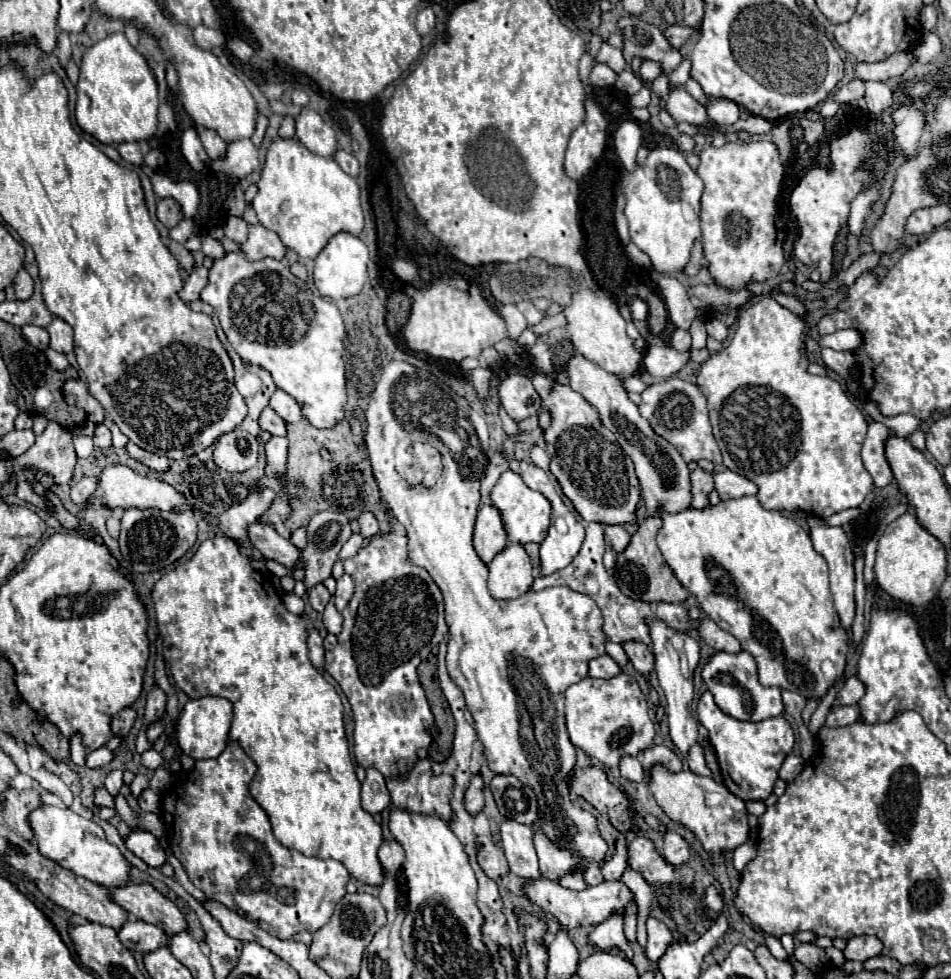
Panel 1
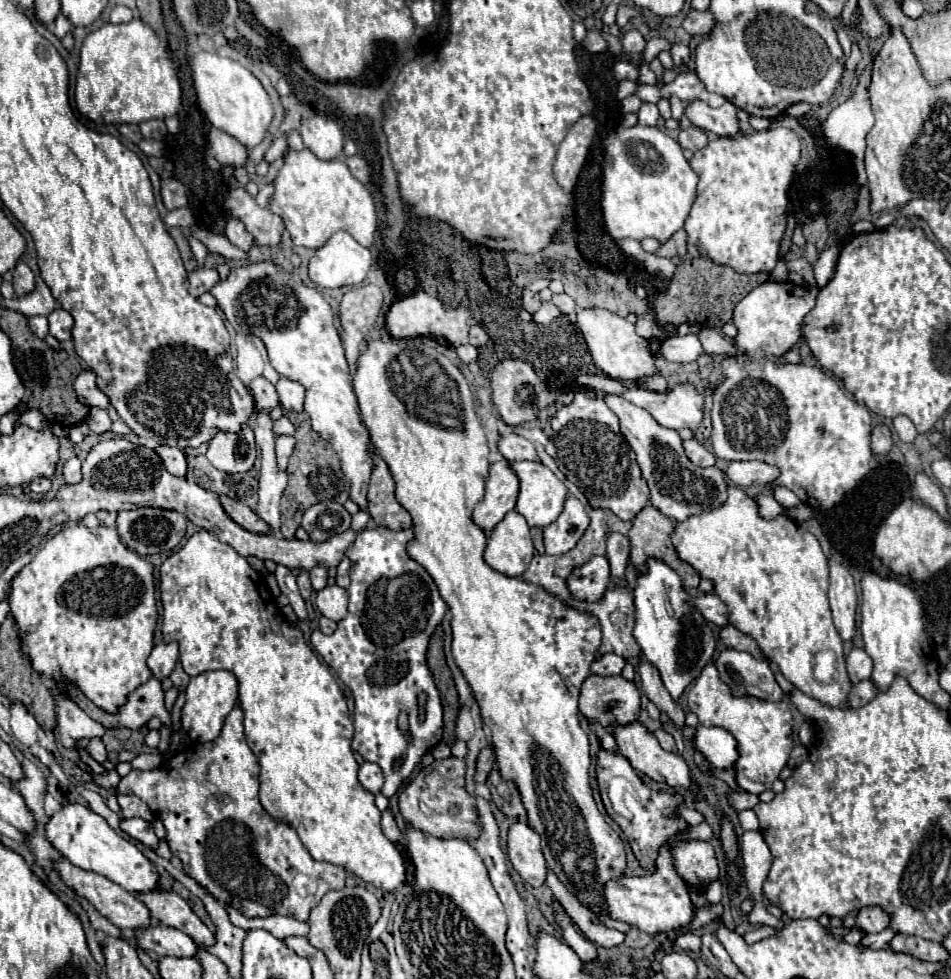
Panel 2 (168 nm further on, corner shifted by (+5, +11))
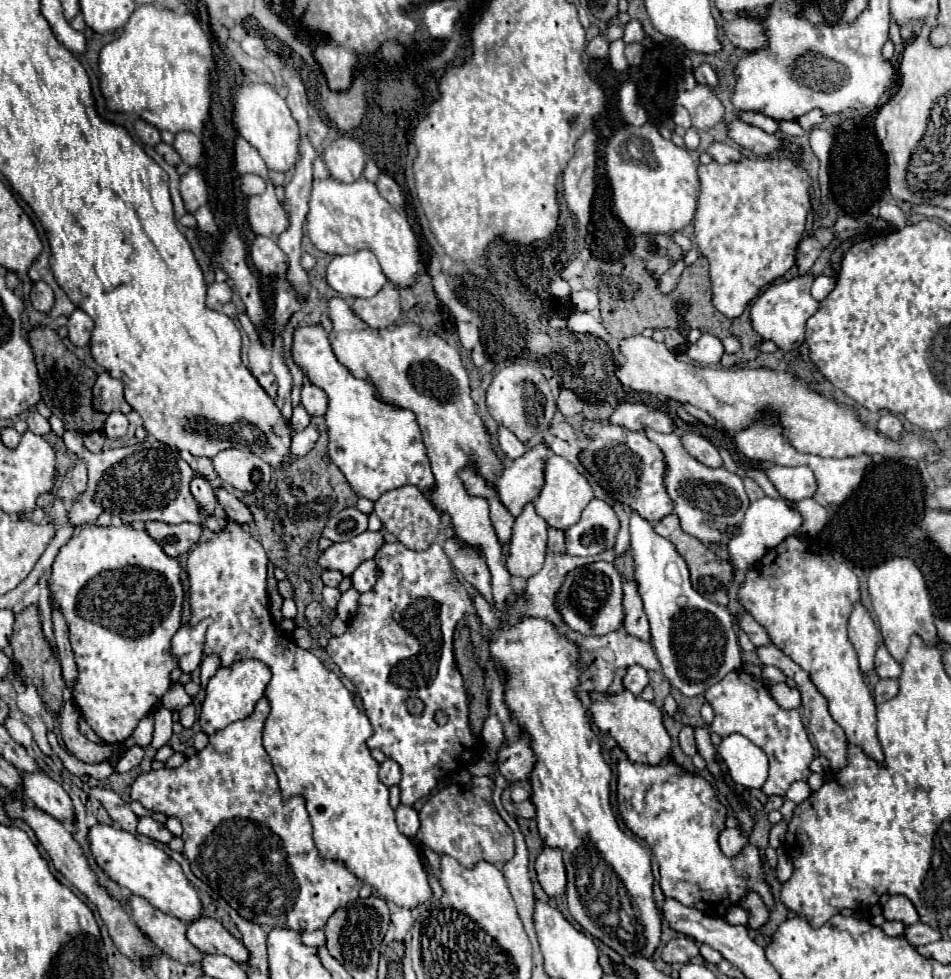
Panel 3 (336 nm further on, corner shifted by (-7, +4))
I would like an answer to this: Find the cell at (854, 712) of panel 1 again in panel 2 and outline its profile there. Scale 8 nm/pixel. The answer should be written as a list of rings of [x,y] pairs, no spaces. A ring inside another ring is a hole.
[[[872,679],[860,681],[860,683],[856,683],[856,685],[852,687],[850,697],[848,697],[848,705],[850,705],[852,709],[862,707],[862,705],[866,705],[868,701],[872,701],[876,695],[878,695],[878,687],[876,687],[876,683],[874,683]]]

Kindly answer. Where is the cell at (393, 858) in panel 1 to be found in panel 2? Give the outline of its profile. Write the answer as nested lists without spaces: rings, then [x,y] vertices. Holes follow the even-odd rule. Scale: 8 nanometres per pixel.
[[[386,809],[386,811],[382,813],[382,833],[384,833],[392,843],[396,843],[396,841],[402,837],[402,831],[398,829],[396,819],[394,819],[394,815],[390,813],[390,809]]]

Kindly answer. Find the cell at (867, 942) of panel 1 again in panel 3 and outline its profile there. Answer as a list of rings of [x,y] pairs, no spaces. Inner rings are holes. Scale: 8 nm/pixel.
[[[890,896],[882,910],[884,918],[890,922],[902,922],[904,926],[918,922],[918,912],[906,896]]]

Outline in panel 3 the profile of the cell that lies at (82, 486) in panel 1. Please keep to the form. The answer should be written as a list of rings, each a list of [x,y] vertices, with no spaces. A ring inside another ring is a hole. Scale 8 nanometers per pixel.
[[[82,460],[76,462],[76,466],[74,466],[72,482],[74,482],[76,492],[84,492],[84,488],[86,488],[86,464]]]

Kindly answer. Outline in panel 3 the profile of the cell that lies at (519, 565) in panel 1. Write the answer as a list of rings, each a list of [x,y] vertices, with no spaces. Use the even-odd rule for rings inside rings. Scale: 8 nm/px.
[[[528,504],[516,518],[504,558],[512,576],[530,578],[540,572],[546,556],[546,528],[546,520],[536,516],[532,504]]]

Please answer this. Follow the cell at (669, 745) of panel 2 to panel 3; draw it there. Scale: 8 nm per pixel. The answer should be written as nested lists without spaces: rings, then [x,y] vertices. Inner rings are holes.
[[[684,726],[680,732],[680,748],[686,756],[694,756],[696,754],[696,742],[694,742],[694,730],[692,726]]]

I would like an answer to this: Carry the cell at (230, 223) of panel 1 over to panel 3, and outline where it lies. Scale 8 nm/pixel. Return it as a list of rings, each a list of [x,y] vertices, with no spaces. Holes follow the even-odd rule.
[[[256,236],[250,246],[250,256],[254,266],[266,276],[272,272],[284,272],[284,252],[268,236]]]

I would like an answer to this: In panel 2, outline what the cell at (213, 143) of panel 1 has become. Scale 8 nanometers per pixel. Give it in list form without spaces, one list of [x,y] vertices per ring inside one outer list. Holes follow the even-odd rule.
[[[210,129],[208,149],[220,163],[230,167],[244,167],[248,161],[248,149],[240,141],[236,141],[236,137],[220,129]]]

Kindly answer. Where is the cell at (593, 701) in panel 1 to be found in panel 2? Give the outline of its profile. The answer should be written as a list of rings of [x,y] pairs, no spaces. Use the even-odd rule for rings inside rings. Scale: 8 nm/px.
[[[588,675],[582,683],[580,693],[580,713],[586,719],[596,719],[602,727],[610,729],[612,723],[626,725],[638,719],[640,693],[634,683],[626,681],[622,675],[616,677],[596,677]],[[618,701],[618,705],[608,711],[606,703]]]

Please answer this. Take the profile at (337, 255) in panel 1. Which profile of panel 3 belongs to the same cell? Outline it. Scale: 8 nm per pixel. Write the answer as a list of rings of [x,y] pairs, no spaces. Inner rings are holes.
[[[370,250],[334,256],[326,268],[328,284],[344,298],[372,298],[388,282]]]

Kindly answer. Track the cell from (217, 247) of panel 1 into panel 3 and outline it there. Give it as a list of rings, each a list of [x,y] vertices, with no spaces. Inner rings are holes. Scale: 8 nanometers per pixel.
[[[267,180],[264,193],[248,202],[248,222],[254,234],[262,234],[268,238],[278,238],[284,230],[288,230],[290,222],[284,210],[278,208],[275,187]]]

